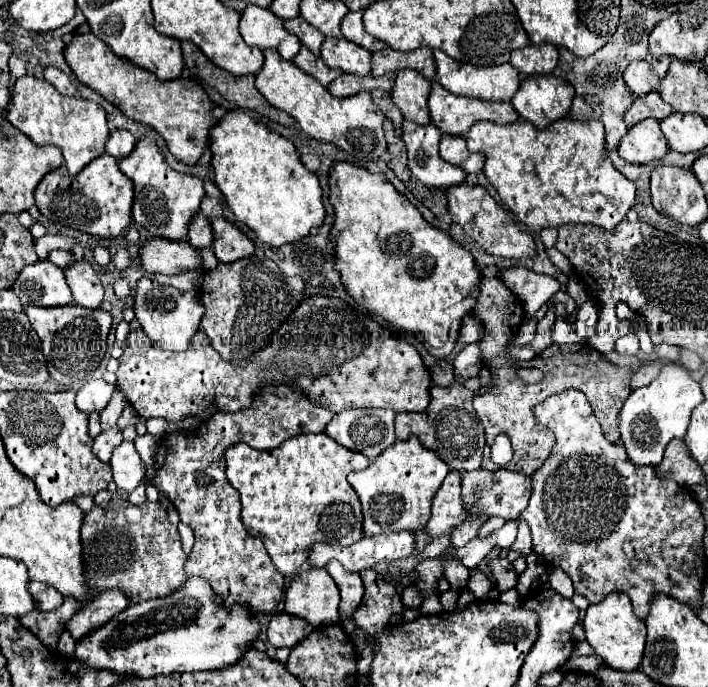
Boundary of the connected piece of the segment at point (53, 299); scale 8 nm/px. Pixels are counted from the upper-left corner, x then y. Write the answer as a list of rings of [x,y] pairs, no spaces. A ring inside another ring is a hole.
[[[38,260],[24,266],[12,290],[24,306],[66,306],[72,302],[64,270],[50,260]]]

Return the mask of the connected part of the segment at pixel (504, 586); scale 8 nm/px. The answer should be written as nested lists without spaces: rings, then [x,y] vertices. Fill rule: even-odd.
[[[508,558],[492,560],[490,562],[490,572],[492,572],[492,576],[496,580],[496,588],[500,592],[514,588],[516,582],[518,582],[518,574],[516,574],[516,570],[514,570],[514,566],[512,566],[512,562]]]

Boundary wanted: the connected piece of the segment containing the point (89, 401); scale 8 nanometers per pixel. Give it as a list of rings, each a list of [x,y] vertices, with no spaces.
[[[102,378],[92,380],[84,388],[80,388],[80,392],[76,396],[76,408],[86,414],[100,412],[108,404],[112,392],[114,392],[114,386],[106,384]]]

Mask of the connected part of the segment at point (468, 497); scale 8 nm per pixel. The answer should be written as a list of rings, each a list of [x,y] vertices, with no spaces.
[[[474,470],[474,472],[464,472],[462,476],[462,500],[464,508],[468,510],[468,520],[474,520],[476,516],[480,518],[492,518],[500,516],[504,520],[516,520],[520,512],[528,506],[532,492],[532,478],[524,476],[520,472],[510,472],[510,470]]]

